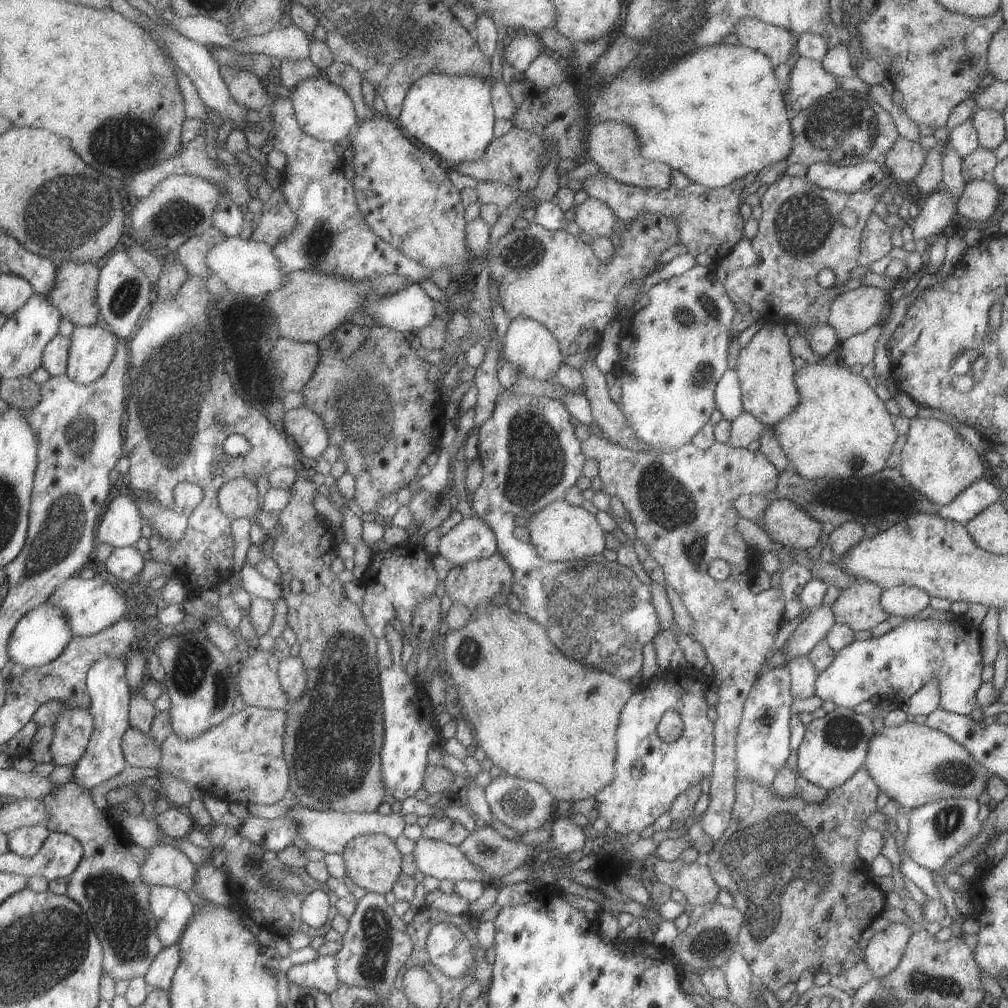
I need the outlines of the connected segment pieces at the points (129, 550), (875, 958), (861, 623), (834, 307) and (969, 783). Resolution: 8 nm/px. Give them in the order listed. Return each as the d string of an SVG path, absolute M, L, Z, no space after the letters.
M133 546L114 548L102 568L115 581L126 584L136 580L143 566L145 566L143 552Z
M909 919L893 922L885 930L875 932L869 939L864 950L864 962L873 977L885 977L897 967L912 934L909 925Z
M859 581L839 591L831 606L835 623L851 633L871 631L879 623L891 618L881 608L880 596L884 590L875 582Z
M859 286L833 298L829 306L826 325L831 326L837 341L843 342L859 332L880 323L880 317L888 310L888 291L873 286Z
M905 722L895 727L884 727L883 732L877 732L869 738L867 744L867 758L864 768L867 774L873 778L880 792L885 792L891 801L895 801L905 808L923 806L927 802L947 798L964 798L976 800L983 798L985 782L991 776L987 768L983 768L973 756L940 731L920 726L915 722Z

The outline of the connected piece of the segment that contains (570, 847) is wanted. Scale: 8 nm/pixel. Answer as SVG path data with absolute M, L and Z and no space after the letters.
M555 815L551 826L550 841L555 855L569 855L584 848L585 834L583 828L573 823L569 815Z

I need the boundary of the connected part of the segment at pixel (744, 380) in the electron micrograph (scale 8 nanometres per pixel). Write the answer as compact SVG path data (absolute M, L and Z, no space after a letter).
M766 319L749 343L740 349L734 370L740 383L742 410L772 428L799 404L799 392L793 382L795 369L789 351L790 338L785 335L784 327L784 323Z

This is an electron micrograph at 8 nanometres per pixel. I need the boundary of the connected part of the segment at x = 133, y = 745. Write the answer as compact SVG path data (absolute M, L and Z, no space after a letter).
M130 727L123 736L124 758L136 768L159 768L163 759L161 743L150 734Z

